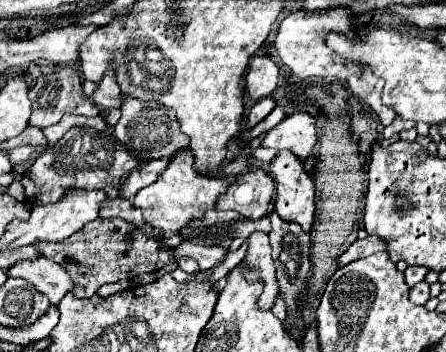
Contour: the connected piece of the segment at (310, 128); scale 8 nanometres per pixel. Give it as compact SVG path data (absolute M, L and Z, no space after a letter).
M294 113L290 117L284 117L262 139L262 147L270 147L276 151L290 149L300 161L312 155L314 145L316 145L316 119L308 113Z

